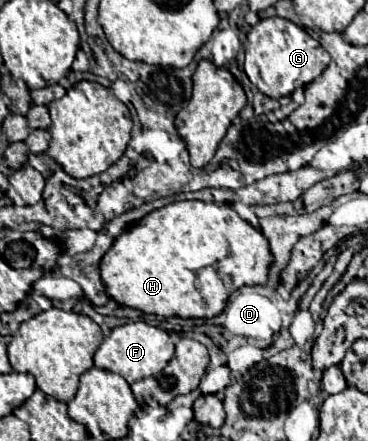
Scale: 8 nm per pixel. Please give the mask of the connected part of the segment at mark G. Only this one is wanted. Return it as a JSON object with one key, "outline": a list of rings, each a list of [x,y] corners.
{"outline":[[[273,16],[261,20],[247,34],[244,43],[245,60],[243,69],[249,80],[260,92],[271,98],[289,96],[295,88],[303,88],[313,82],[331,62],[329,52],[313,40],[303,28],[291,20]]]}

